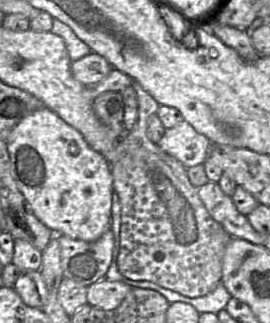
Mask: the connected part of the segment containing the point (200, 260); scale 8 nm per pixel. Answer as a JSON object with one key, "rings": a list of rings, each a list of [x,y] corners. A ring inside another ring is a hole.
{"rings":[[[136,81],[132,82],[138,102],[138,120],[116,147],[116,161],[110,163],[113,189],[121,202],[120,249],[117,267],[121,275],[135,281],[150,281],[187,297],[209,293],[221,280],[225,248],[231,238],[215,221],[191,185],[187,169],[173,156],[161,150],[147,136],[148,119],[160,104]]]}

